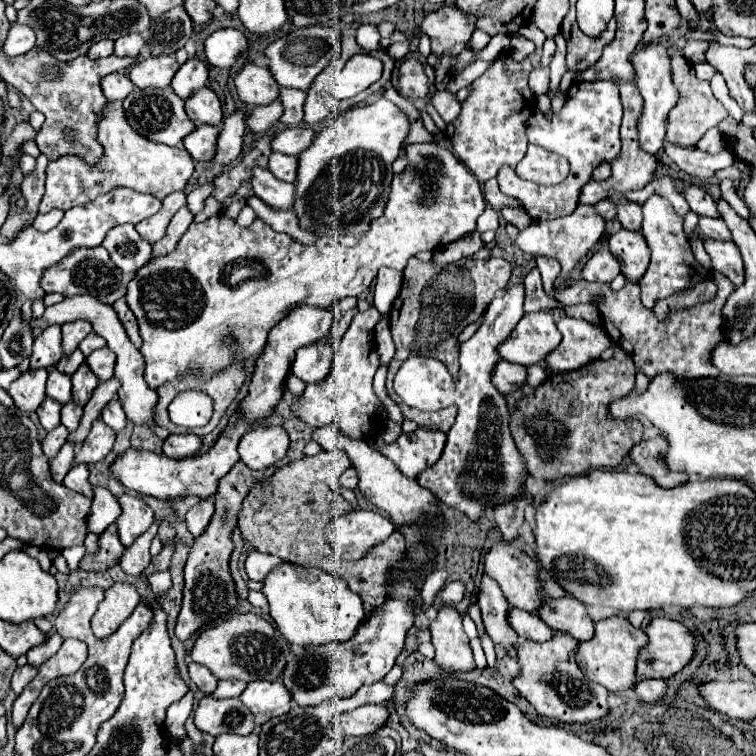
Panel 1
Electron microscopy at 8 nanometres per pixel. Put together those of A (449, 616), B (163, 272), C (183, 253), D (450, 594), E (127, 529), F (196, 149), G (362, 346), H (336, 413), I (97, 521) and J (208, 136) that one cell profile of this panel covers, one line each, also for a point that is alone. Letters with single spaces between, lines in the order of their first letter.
A
B C
D
E
F J
G H
I

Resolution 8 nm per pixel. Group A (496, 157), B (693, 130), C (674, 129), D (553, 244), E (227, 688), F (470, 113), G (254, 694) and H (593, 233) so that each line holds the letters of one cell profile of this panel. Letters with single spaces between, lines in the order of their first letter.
A F
B C
D H
E
G

